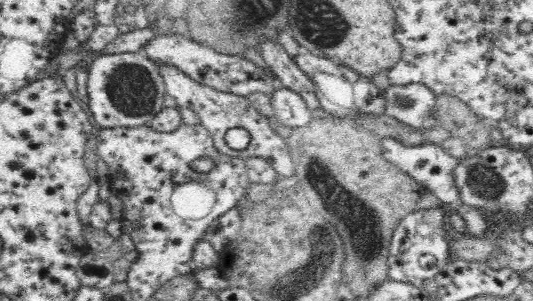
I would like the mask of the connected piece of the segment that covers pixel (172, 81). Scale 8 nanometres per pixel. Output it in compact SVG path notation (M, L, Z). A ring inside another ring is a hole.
M160 62L154 63L158 66L160 74L164 76L166 92L174 97L179 108L188 107L188 109L194 110L199 115L201 124L210 132L214 147L222 155L229 155L243 160L252 156L261 157L275 169L276 175L282 175L282 177L292 177L294 175L294 163L286 148L284 138L271 126L269 118L260 114L250 104L248 97L216 91L211 87L196 83L185 73L179 71L177 67L161 65ZM232 127L242 127L242 129L246 129L250 133L251 140L245 149L234 150L224 140L226 131L232 129Z

